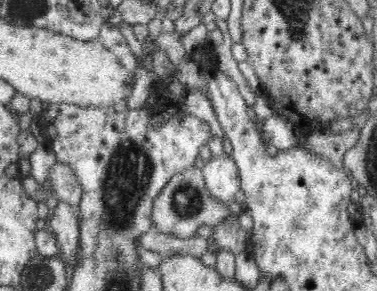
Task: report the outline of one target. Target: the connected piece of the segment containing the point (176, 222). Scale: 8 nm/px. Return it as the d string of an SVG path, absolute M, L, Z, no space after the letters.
M193 165L173 176L153 200L151 221L153 227L163 233L168 233L178 238L193 237L199 227L207 225L211 229L223 223L227 217L231 217L227 202L213 199L205 186L205 178L202 169Z

